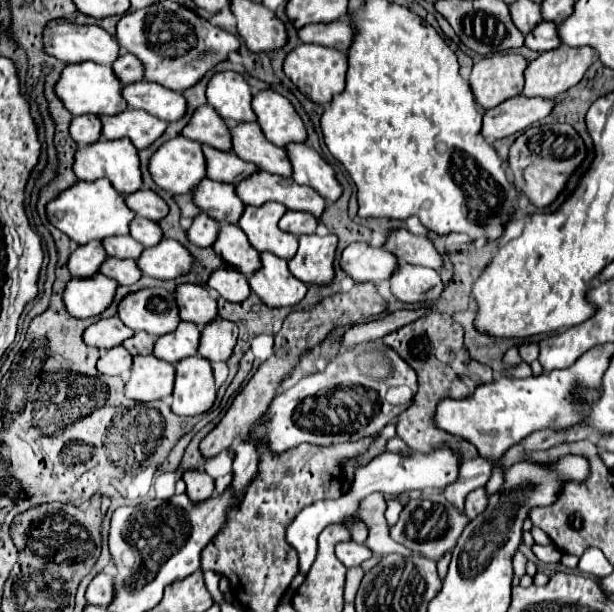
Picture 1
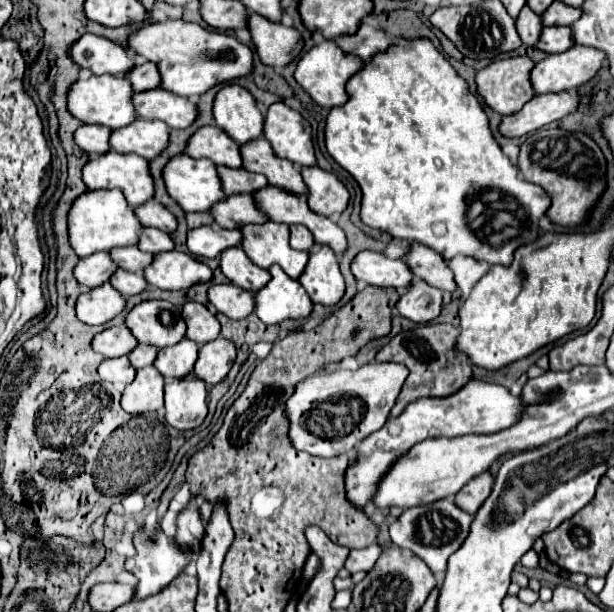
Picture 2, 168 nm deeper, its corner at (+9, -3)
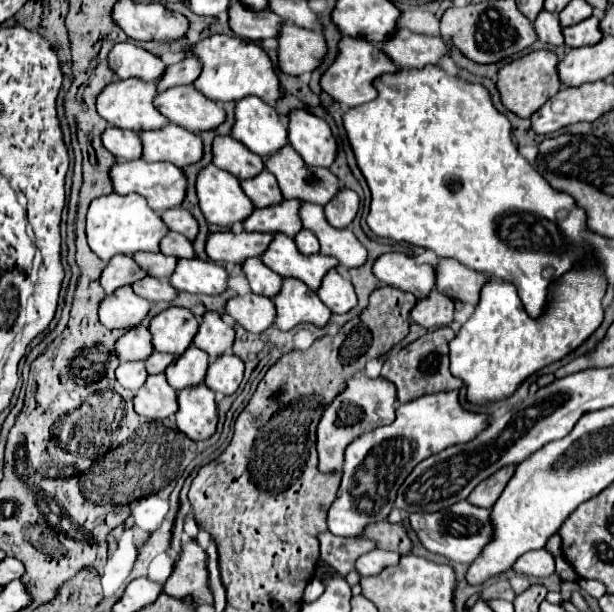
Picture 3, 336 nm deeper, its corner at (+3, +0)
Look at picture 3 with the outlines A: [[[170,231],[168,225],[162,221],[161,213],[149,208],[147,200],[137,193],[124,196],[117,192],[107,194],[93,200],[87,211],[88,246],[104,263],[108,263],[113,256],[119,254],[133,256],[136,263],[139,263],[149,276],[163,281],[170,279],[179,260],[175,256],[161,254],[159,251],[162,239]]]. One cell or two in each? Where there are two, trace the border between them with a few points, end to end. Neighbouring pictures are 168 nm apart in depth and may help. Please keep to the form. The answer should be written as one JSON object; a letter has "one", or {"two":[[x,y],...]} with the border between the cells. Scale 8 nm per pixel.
{"A":{"two":[[159,251],[138,251],[132,255]]}}

